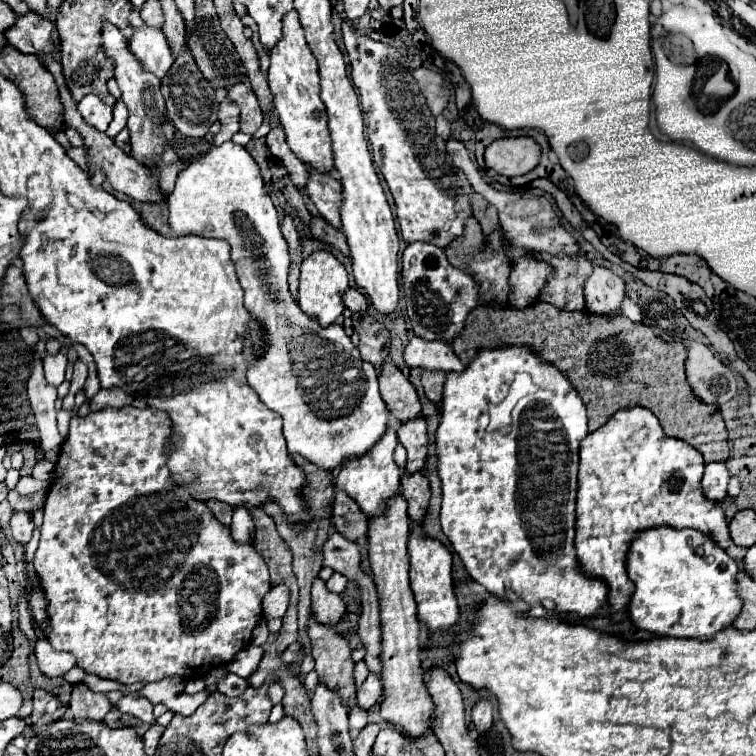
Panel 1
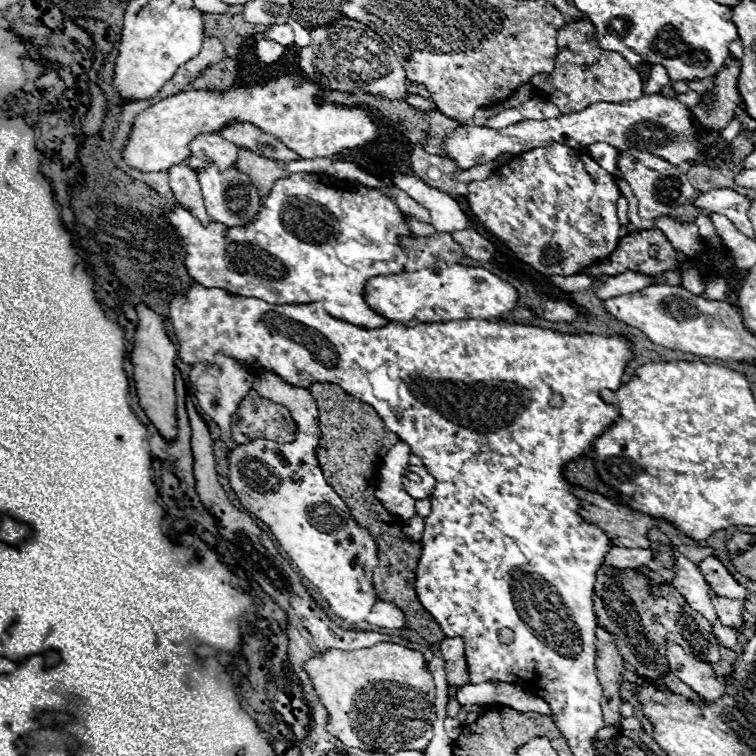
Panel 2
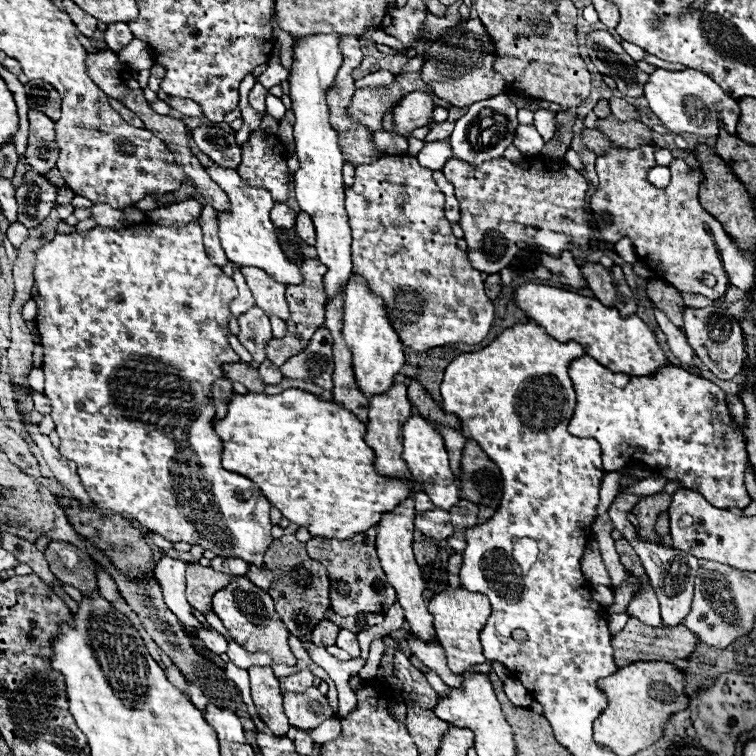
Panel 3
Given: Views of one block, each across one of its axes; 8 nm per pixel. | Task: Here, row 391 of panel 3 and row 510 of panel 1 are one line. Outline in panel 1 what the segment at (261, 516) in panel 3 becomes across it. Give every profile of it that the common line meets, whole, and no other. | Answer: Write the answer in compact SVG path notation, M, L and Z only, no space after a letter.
M124 406L120 410L116 408L104 408L104 410L98 410L98 412L90 412L88 416L80 418L80 416L72 416L70 420L70 434L68 438L64 440L62 444L62 450L60 450L60 456L58 456L58 462L56 462L56 468L54 468L54 476L52 476L52 484L50 484L50 490L48 490L48 498L46 498L46 504L44 504L44 522L42 522L42 534L40 534L40 546L34 554L34 568L36 568L36 574L38 574L38 580L40 580L40 586L42 586L42 592L44 592L44 598L48 602L48 630L44 632L46 640L54 646L54 650L62 650L62 652L70 652L76 656L78 660L78 666L82 670L86 670L88 674L94 674L94 676L100 676L100 678L108 678L108 680L118 680L122 684L134 684L134 682L158 682L158 680L164 680L168 676L180 676L184 680L190 680L190 678L200 678L202 674L206 674L210 668L216 668L216 666L226 666L242 648L246 648L250 644L250 638L252 638L252 630L254 626L262 620L262 598L264 594L270 590L270 576L268 576L268 568L266 568L266 562L262 560L262 556L254 550L252 544L240 544L232 538L232 532L230 532L230 526L224 526L220 524L214 514L210 512L210 508L202 502L202 500L194 500L194 498L180 498L174 494L175 482L172 482L172 474L168 466L166 466L167 450L164 448L168 438L172 435L172 423L168 414L164 410L156 410L156 408L134 408L134 406Z

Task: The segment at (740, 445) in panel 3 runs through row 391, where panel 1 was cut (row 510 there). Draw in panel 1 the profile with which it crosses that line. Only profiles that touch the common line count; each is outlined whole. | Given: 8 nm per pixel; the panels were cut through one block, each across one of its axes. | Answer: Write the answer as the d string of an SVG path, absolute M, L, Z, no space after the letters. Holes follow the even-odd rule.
M642 406L622 408L608 418L598 430L590 432L580 442L580 466L578 466L578 498L576 498L576 554L580 560L580 568L590 574L602 578L610 588L610 606L612 612L620 614L626 610L626 602L630 598L630 580L626 578L626 546L634 532L642 528L654 526L672 526L672 528L696 528L708 534L720 548L730 546L728 524L724 520L724 512L720 504L704 498L700 488L700 478L704 472L702 454L678 438L668 438L662 432L658 418ZM638 430L646 430L640 442L632 442L632 434Z

